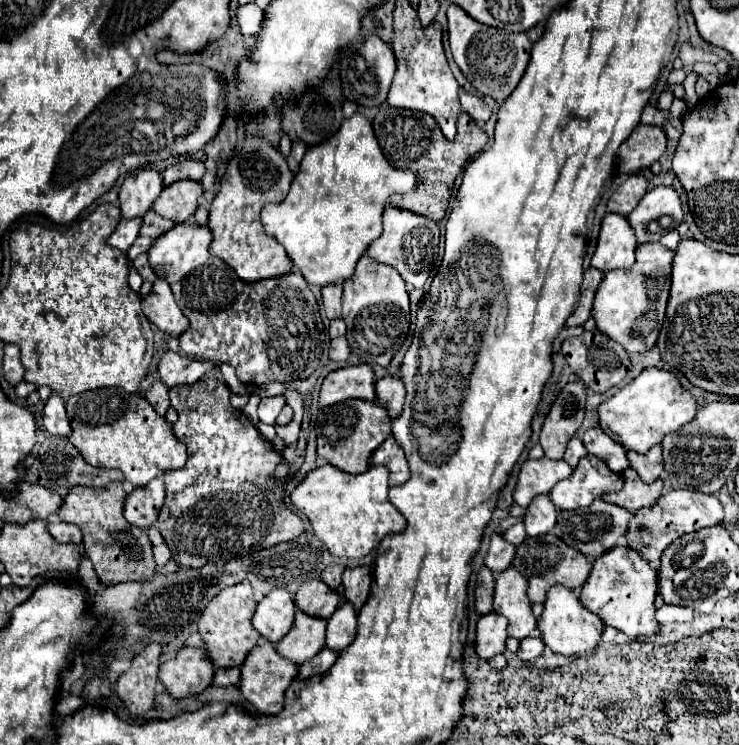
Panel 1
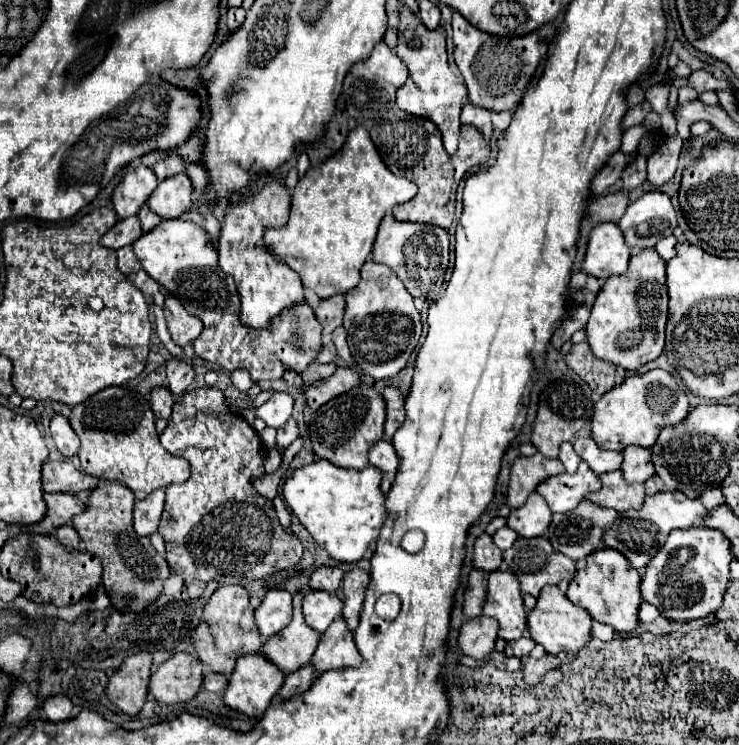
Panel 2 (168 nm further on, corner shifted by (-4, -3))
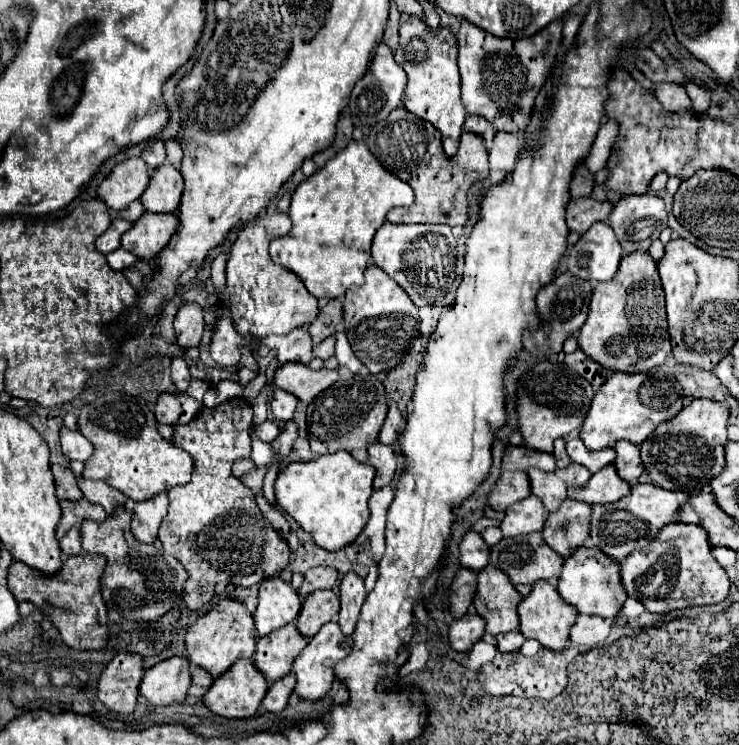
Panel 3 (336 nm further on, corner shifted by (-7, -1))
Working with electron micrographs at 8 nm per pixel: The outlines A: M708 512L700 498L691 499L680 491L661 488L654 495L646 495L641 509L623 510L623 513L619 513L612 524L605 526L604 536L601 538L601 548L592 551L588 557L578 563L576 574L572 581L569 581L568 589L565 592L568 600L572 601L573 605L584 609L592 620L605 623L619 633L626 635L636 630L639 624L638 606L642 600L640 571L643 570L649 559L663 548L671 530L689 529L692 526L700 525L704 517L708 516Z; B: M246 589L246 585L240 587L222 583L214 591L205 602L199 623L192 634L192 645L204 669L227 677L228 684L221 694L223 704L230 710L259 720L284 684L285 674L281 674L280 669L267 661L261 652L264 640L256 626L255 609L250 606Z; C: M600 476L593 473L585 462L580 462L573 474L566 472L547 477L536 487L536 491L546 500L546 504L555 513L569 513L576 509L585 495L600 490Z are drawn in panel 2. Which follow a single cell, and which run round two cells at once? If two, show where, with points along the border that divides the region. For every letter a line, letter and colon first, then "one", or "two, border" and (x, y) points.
A: two, border (602, 545), (618, 551), (633, 568), (639, 571)
B: two, border (260, 652), (241, 654), (235, 660), (232, 672), (227, 678)
C: one

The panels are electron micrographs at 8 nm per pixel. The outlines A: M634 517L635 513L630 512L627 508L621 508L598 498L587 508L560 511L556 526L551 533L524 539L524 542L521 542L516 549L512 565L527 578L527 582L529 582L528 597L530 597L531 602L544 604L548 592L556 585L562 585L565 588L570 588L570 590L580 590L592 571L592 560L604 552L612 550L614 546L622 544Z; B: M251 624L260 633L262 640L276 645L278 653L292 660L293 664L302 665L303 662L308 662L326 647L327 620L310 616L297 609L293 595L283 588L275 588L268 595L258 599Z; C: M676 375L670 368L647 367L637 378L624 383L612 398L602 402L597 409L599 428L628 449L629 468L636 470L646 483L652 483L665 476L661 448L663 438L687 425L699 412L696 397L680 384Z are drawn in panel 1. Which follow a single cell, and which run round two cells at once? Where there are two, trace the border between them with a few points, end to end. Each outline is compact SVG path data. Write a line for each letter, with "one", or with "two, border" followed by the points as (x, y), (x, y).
A: two, border (551, 533), (579, 549), (591, 560)
B: two, border (297, 609), (294, 612), (291, 627), (274, 644)
C: two, border (660, 445), (655, 444), (645, 453), (639, 453), (635, 450), (629, 451)

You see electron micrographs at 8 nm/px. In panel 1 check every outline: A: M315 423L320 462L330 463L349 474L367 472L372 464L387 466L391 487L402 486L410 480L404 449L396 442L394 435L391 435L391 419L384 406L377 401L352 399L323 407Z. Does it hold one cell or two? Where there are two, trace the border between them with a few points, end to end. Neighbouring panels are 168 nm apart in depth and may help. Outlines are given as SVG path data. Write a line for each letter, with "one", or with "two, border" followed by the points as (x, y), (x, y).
A: two, border (390, 434), (369, 457), (371, 464)

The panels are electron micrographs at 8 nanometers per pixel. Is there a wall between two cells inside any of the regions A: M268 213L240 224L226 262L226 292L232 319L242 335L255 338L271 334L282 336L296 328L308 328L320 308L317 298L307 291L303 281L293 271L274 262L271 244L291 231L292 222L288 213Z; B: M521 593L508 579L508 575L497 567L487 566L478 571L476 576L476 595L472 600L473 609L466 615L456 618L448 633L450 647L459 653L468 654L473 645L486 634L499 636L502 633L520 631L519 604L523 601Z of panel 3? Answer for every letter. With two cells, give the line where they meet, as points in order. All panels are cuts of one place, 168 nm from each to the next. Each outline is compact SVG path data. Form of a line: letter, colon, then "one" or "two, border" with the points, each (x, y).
A: one
B: two, border (473, 608), (485, 623), (486, 632)

